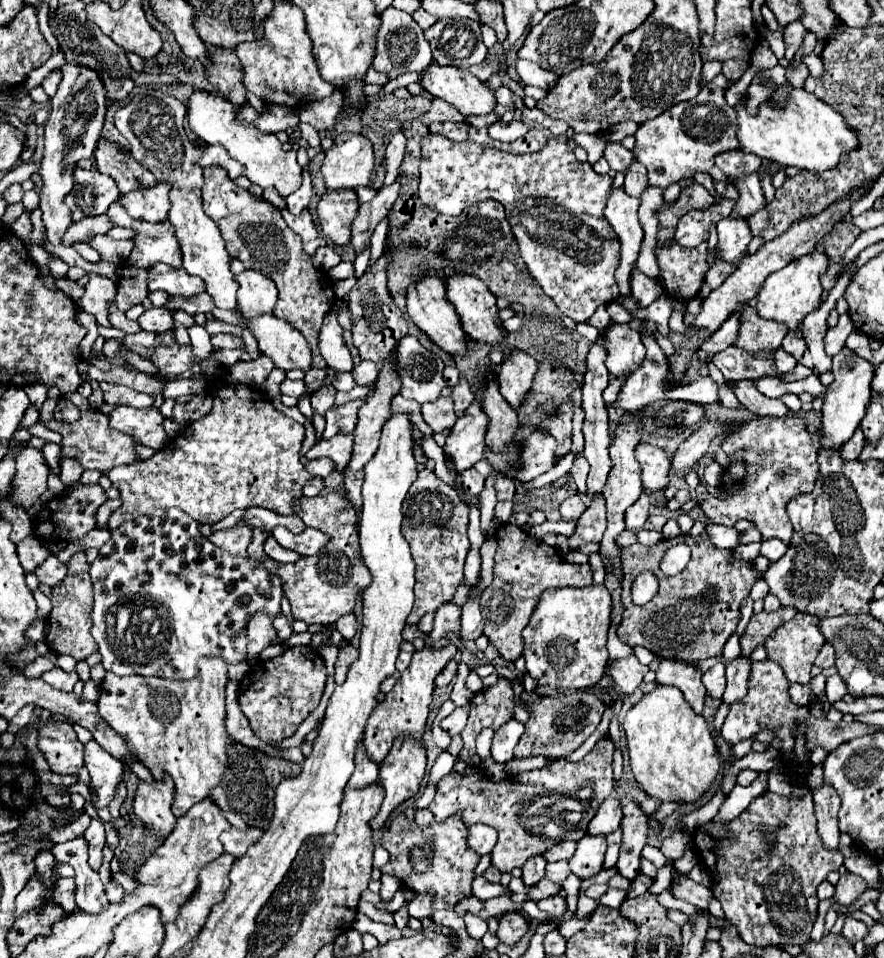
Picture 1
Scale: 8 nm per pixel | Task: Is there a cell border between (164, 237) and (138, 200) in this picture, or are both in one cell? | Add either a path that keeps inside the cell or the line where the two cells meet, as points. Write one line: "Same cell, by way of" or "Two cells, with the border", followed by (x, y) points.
Two cells, with the border (120, 200), (120, 202), (124, 205), (124, 208), (127, 210), (127, 213), (137, 221), (146, 221), (147, 223), (170, 222)

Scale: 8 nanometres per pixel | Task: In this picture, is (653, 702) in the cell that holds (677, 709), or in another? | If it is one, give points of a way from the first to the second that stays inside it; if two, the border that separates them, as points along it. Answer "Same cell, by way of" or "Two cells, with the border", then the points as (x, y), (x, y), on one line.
Same cell, by way of (665, 705)

